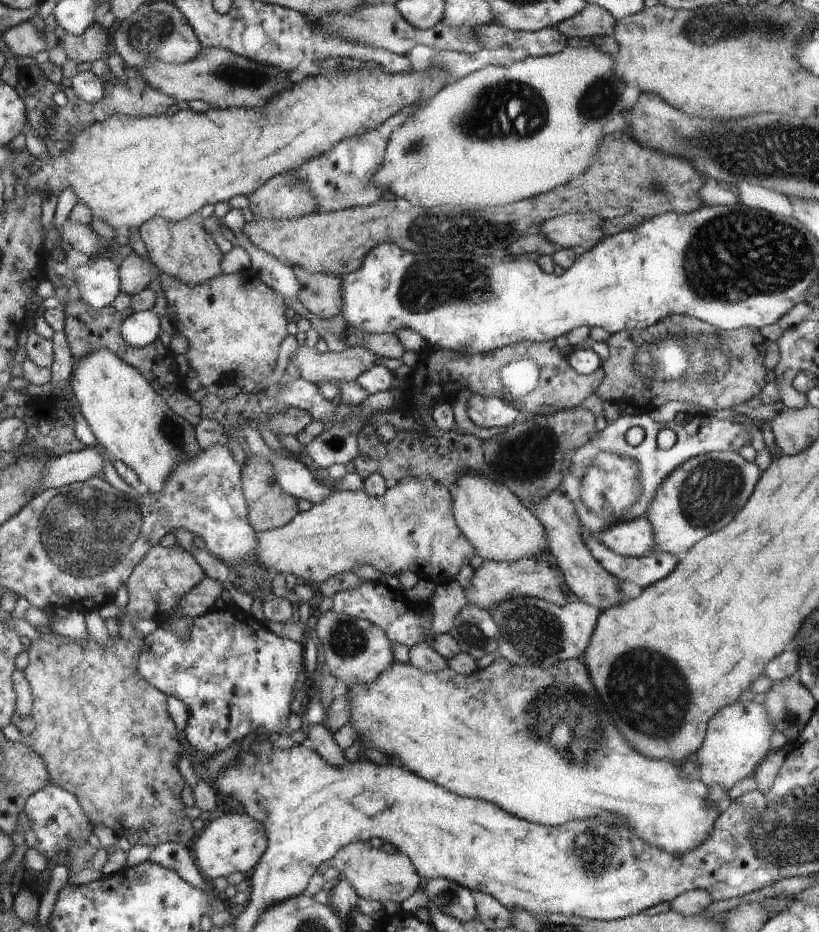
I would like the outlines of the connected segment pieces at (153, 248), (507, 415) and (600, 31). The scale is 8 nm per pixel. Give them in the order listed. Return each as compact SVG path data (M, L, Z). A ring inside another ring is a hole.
M199 212L192 213L179 221L169 221L164 217L152 217L139 226L141 238L148 250L148 258L160 274L166 273L185 283L200 284L222 273L220 262L222 251L216 245L215 235L202 228Z
M475 394L467 402L468 418L482 428L502 428L516 420L519 410L505 397Z
M588 2L587 6L572 19L558 23L554 28L570 39L578 38L599 38L615 34L617 19L600 5Z

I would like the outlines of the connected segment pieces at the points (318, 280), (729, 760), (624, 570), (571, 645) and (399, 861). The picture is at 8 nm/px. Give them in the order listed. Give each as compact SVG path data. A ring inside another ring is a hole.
M292 266L300 288L297 299L314 316L326 320L341 314L343 307L342 281L339 276L311 273L305 268Z
M754 701L736 702L736 704L730 704L730 706L722 708L722 710L718 710L708 721L704 740L695 757L699 765L698 778L707 787L720 785L726 791L729 791L742 778L753 776L758 765L766 758L770 750L772 750L770 738L772 738L774 730L775 726L769 723L767 708L762 703Z
M592 535L590 541L585 543L592 556L615 578L622 582L634 582L640 588L645 589L654 582L666 578L678 564L678 558L672 554L666 554L663 550L641 557L628 557L611 553L603 543Z
M584 601L567 602L562 606L556 605L556 620L560 624L560 630L566 632L562 634L564 648L562 652L558 652L560 660L572 658L580 660L586 654L597 618L607 607L607 603L597 607Z
M368 842L352 843L344 847L332 858L330 867L334 867L341 877L346 878L357 895L366 900L402 903L418 890L421 880L408 856L400 852L388 854L382 848L372 849Z

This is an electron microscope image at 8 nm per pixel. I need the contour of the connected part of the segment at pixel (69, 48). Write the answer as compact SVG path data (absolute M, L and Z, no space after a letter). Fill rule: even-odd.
M95 22L81 35L67 33L59 42L65 48L68 60L93 63L111 49L111 38L112 31Z

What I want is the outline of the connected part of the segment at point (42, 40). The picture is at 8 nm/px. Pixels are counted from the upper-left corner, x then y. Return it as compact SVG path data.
M30 21L17 24L4 31L1 38L15 57L36 56L46 49L46 37Z

